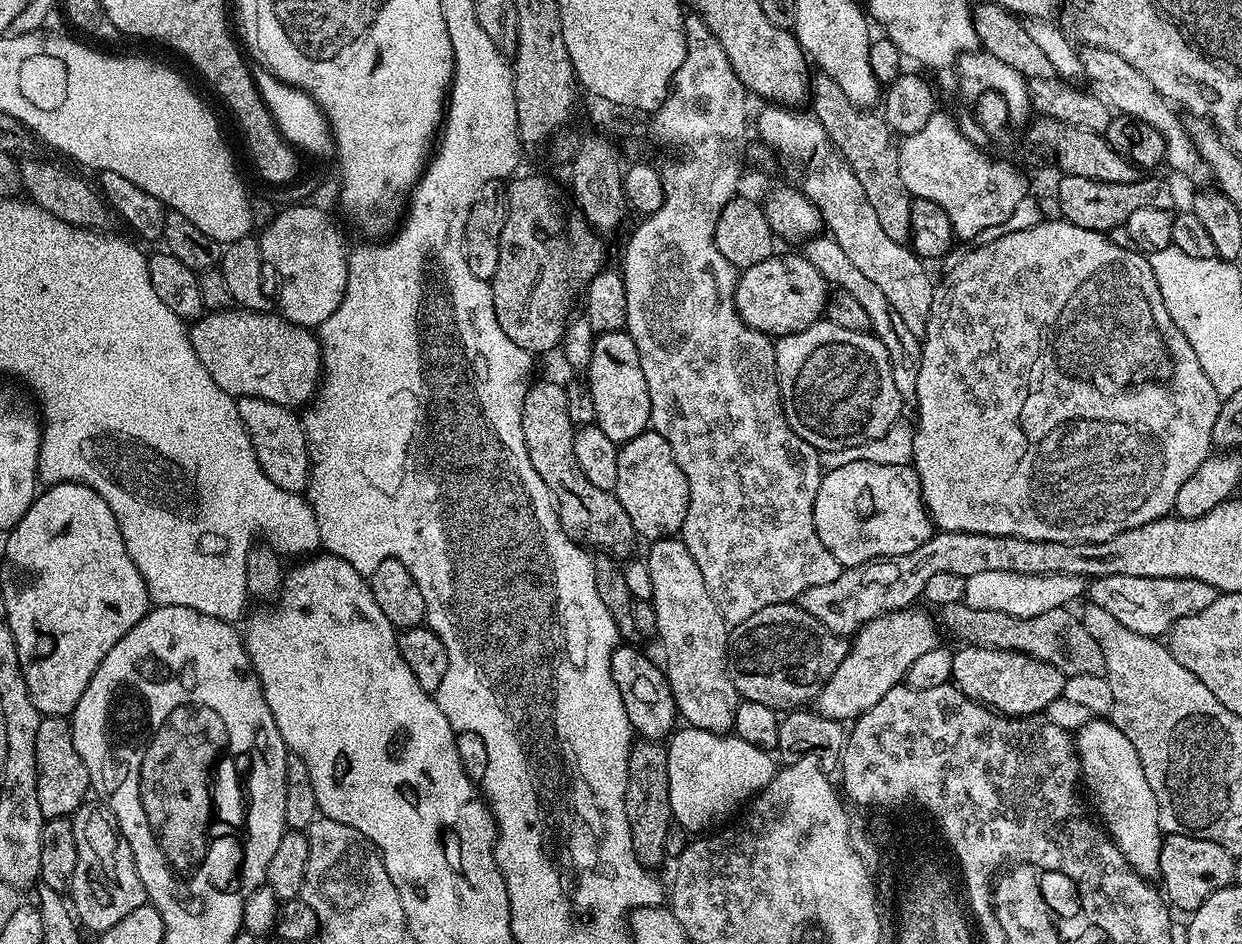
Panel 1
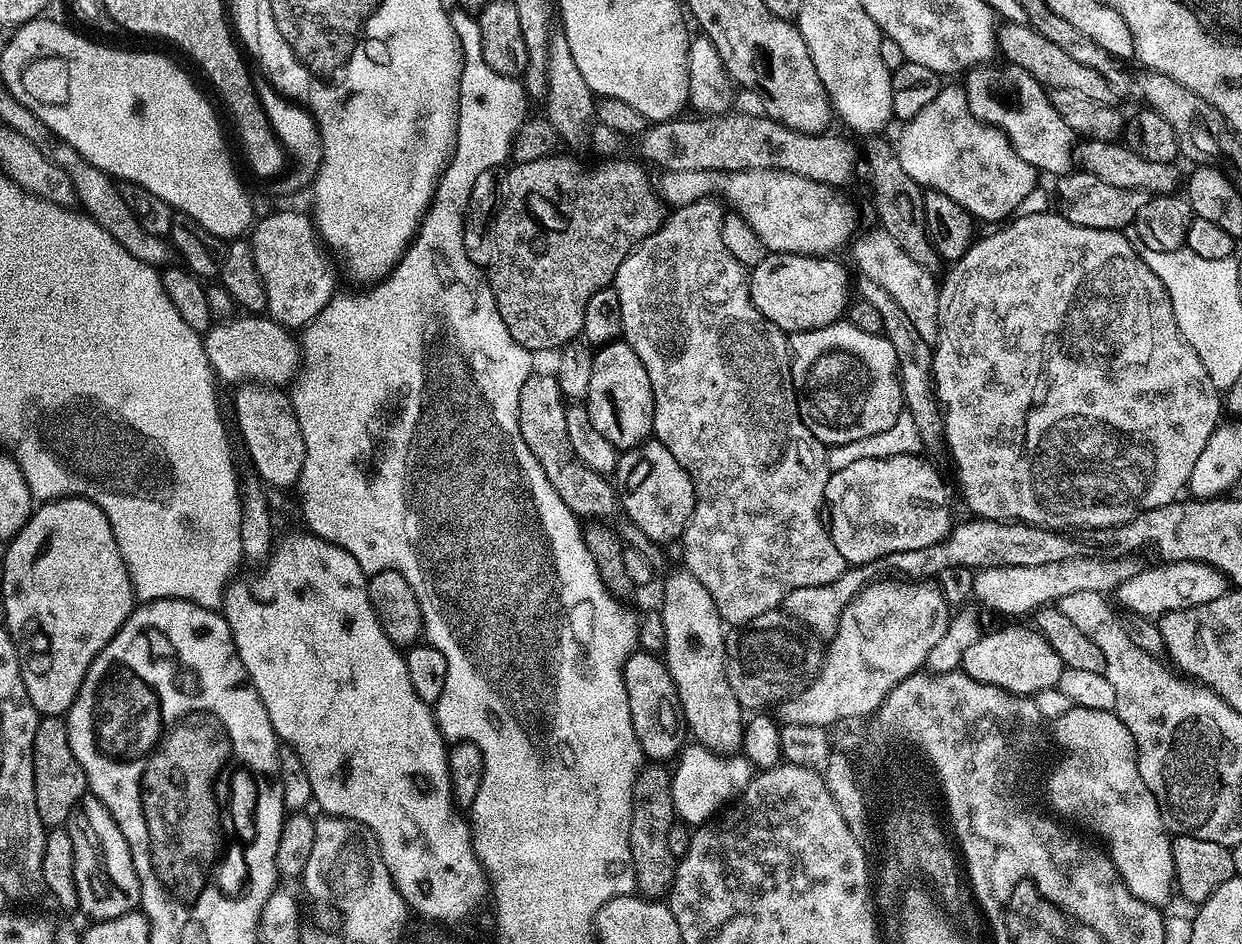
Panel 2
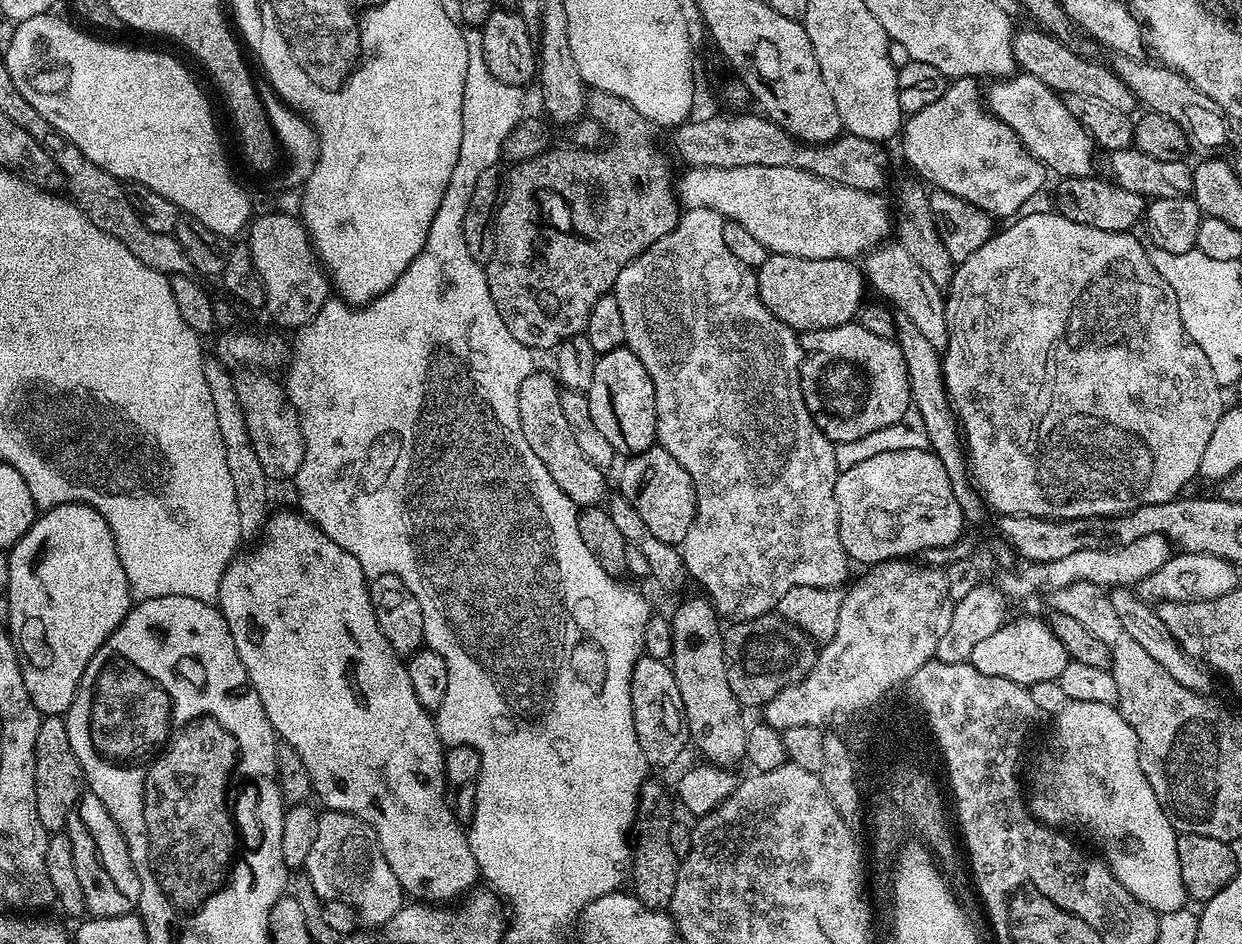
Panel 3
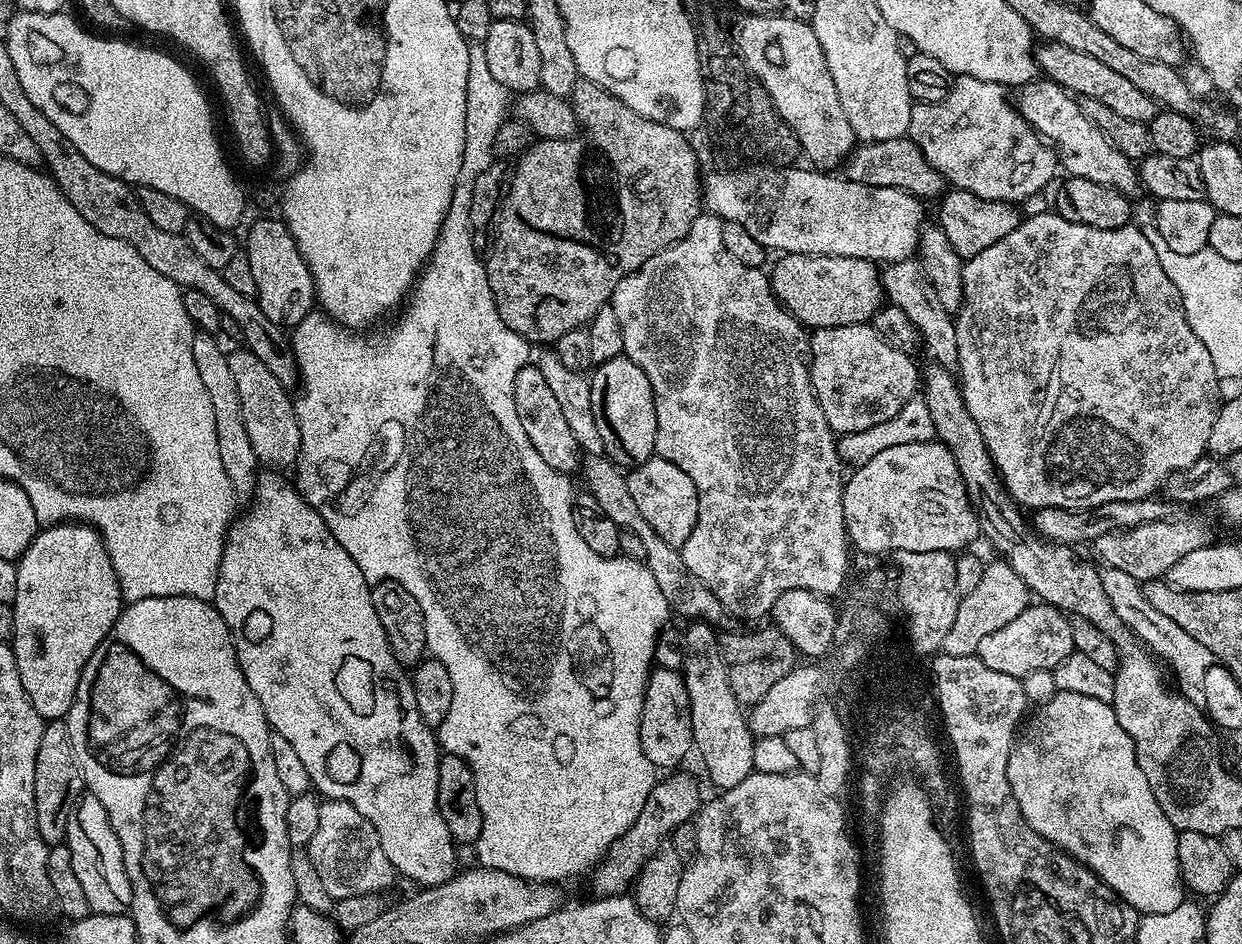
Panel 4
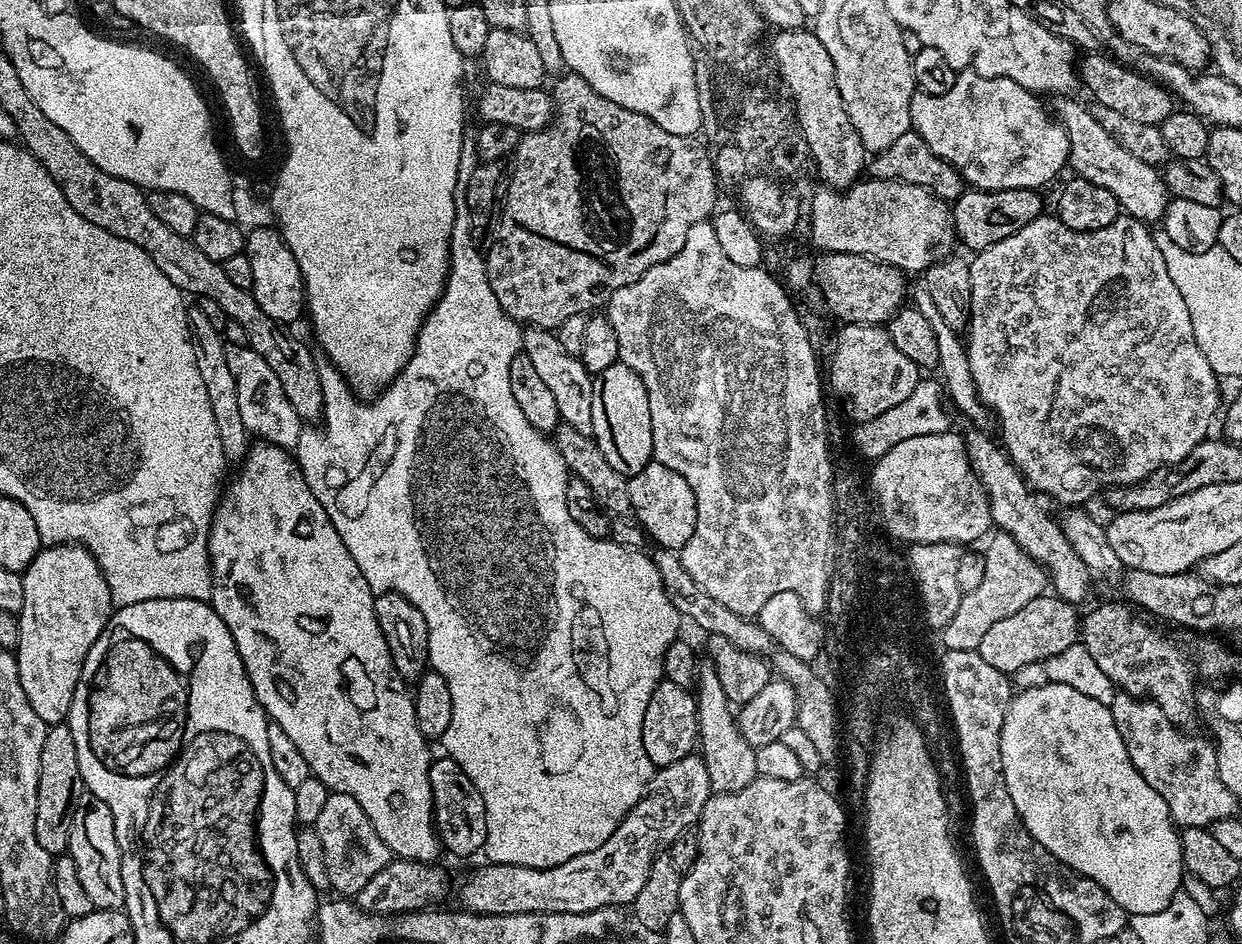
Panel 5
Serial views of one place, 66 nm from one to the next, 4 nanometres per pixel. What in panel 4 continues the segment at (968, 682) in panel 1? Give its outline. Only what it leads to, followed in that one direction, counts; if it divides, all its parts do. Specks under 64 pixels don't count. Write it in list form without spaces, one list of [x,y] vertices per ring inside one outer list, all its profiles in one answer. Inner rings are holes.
[[[1043,602],[1029,603],[1028,607],[1011,622],[1006,622],[1002,630],[994,630],[978,642],[976,655],[990,670],[1023,678],[1035,671],[1052,671],[1074,651],[1074,634],[1071,619],[1054,606]]]

